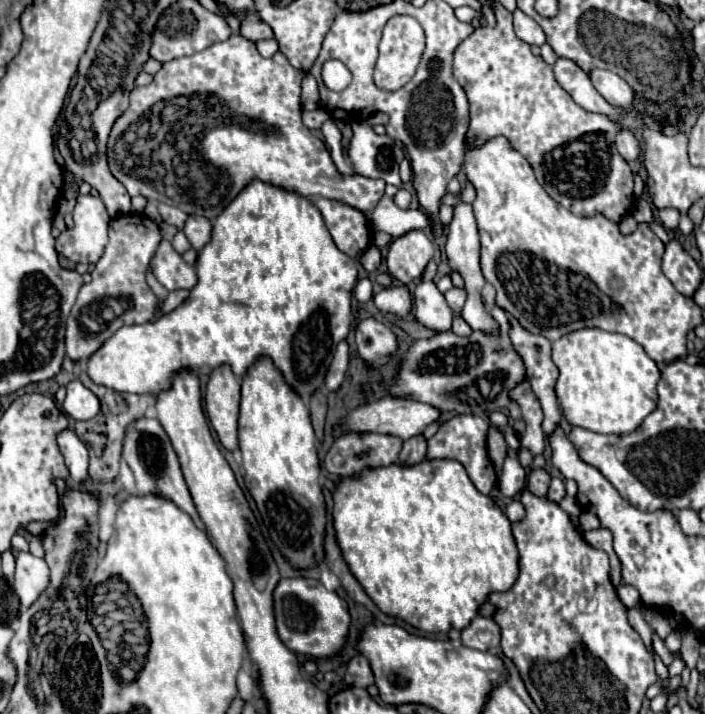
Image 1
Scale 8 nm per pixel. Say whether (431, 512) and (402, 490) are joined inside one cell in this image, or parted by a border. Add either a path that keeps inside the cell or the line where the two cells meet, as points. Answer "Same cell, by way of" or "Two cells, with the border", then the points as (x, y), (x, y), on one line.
Same cell, by way of (430, 519), (423, 509), (406, 486)

